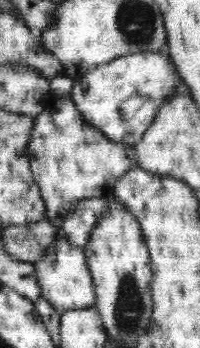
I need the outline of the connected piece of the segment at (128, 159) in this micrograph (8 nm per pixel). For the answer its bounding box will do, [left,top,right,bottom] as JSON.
[27,95,137,228]

